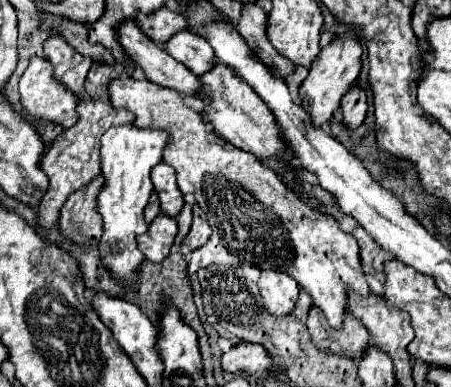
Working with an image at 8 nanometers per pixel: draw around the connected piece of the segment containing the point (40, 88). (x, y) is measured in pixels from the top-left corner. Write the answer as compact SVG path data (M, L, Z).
M32 58L30 66L26 68L24 76L20 78L20 94L22 94L22 106L26 108L26 112L32 120L38 120L38 118L50 120L50 122L62 124L64 128L70 128L78 122L78 112L76 112L78 98L76 98L76 94L72 94L72 90L68 90L62 82L58 82L54 78L52 64L44 58Z

